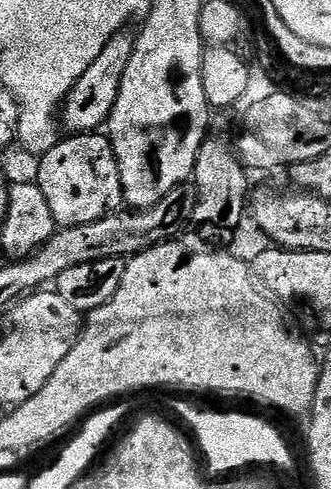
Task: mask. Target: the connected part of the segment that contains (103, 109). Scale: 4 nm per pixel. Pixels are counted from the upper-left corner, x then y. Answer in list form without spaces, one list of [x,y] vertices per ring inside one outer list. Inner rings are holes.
[[[127,29],[120,30],[102,48],[98,60],[82,72],[82,76],[72,86],[62,107],[62,126],[69,135],[90,134],[99,131],[108,121],[114,108],[114,100],[118,100],[118,88],[122,84],[122,76],[126,76],[126,64],[130,64],[130,56],[134,52],[135,37]]]

